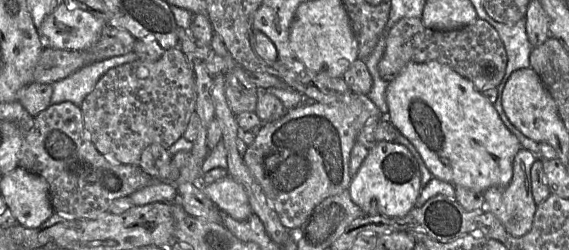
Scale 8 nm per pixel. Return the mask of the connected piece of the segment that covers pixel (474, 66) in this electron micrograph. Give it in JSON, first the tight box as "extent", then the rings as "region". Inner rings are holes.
{"extent":[378,17,508,92],"region":[[[405,17],[391,28],[378,69],[380,76],[390,82],[408,63],[430,61],[438,61],[450,66],[457,73],[471,80],[482,92],[499,86],[506,73],[508,56],[498,31],[479,17],[469,25],[447,31],[426,27],[421,18]]]}

